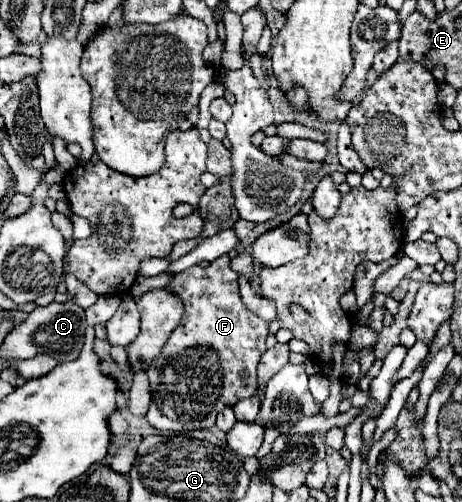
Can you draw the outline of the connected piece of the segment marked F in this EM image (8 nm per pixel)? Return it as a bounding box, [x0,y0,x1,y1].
[146,256,268,432]

